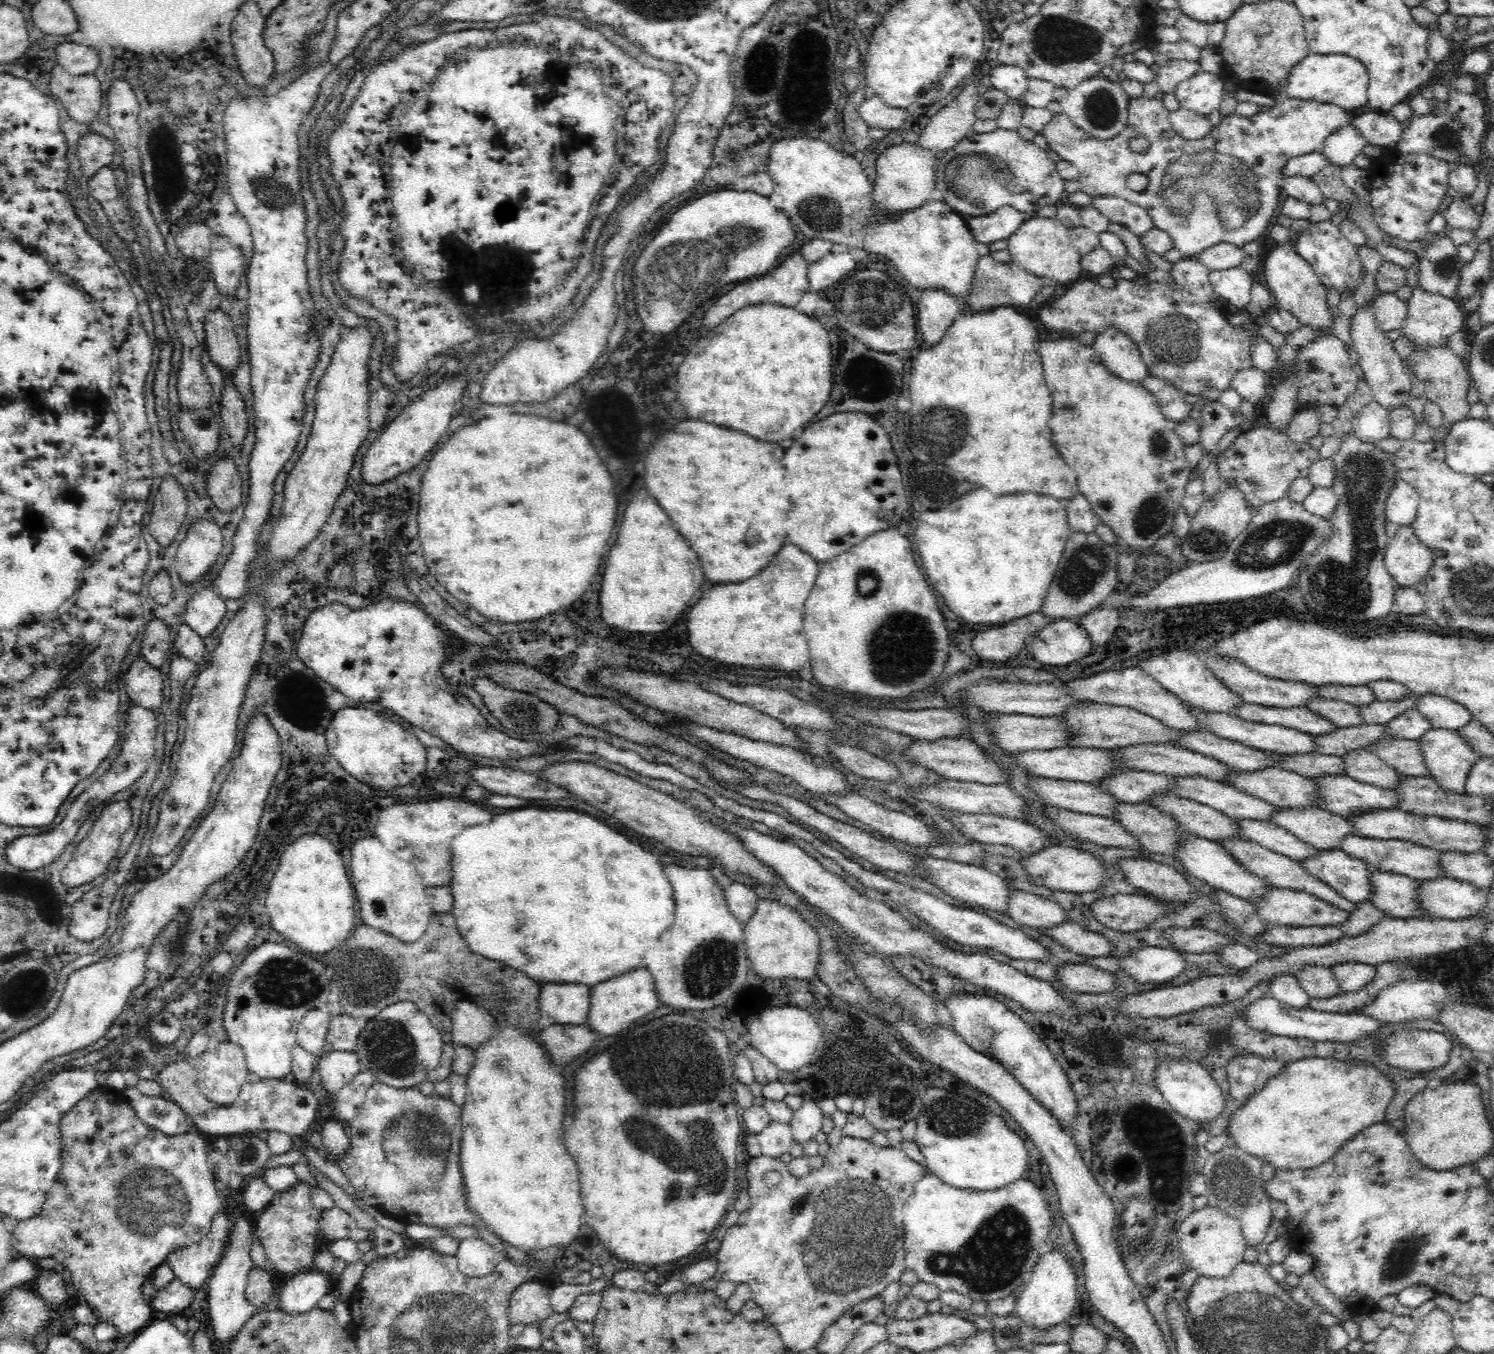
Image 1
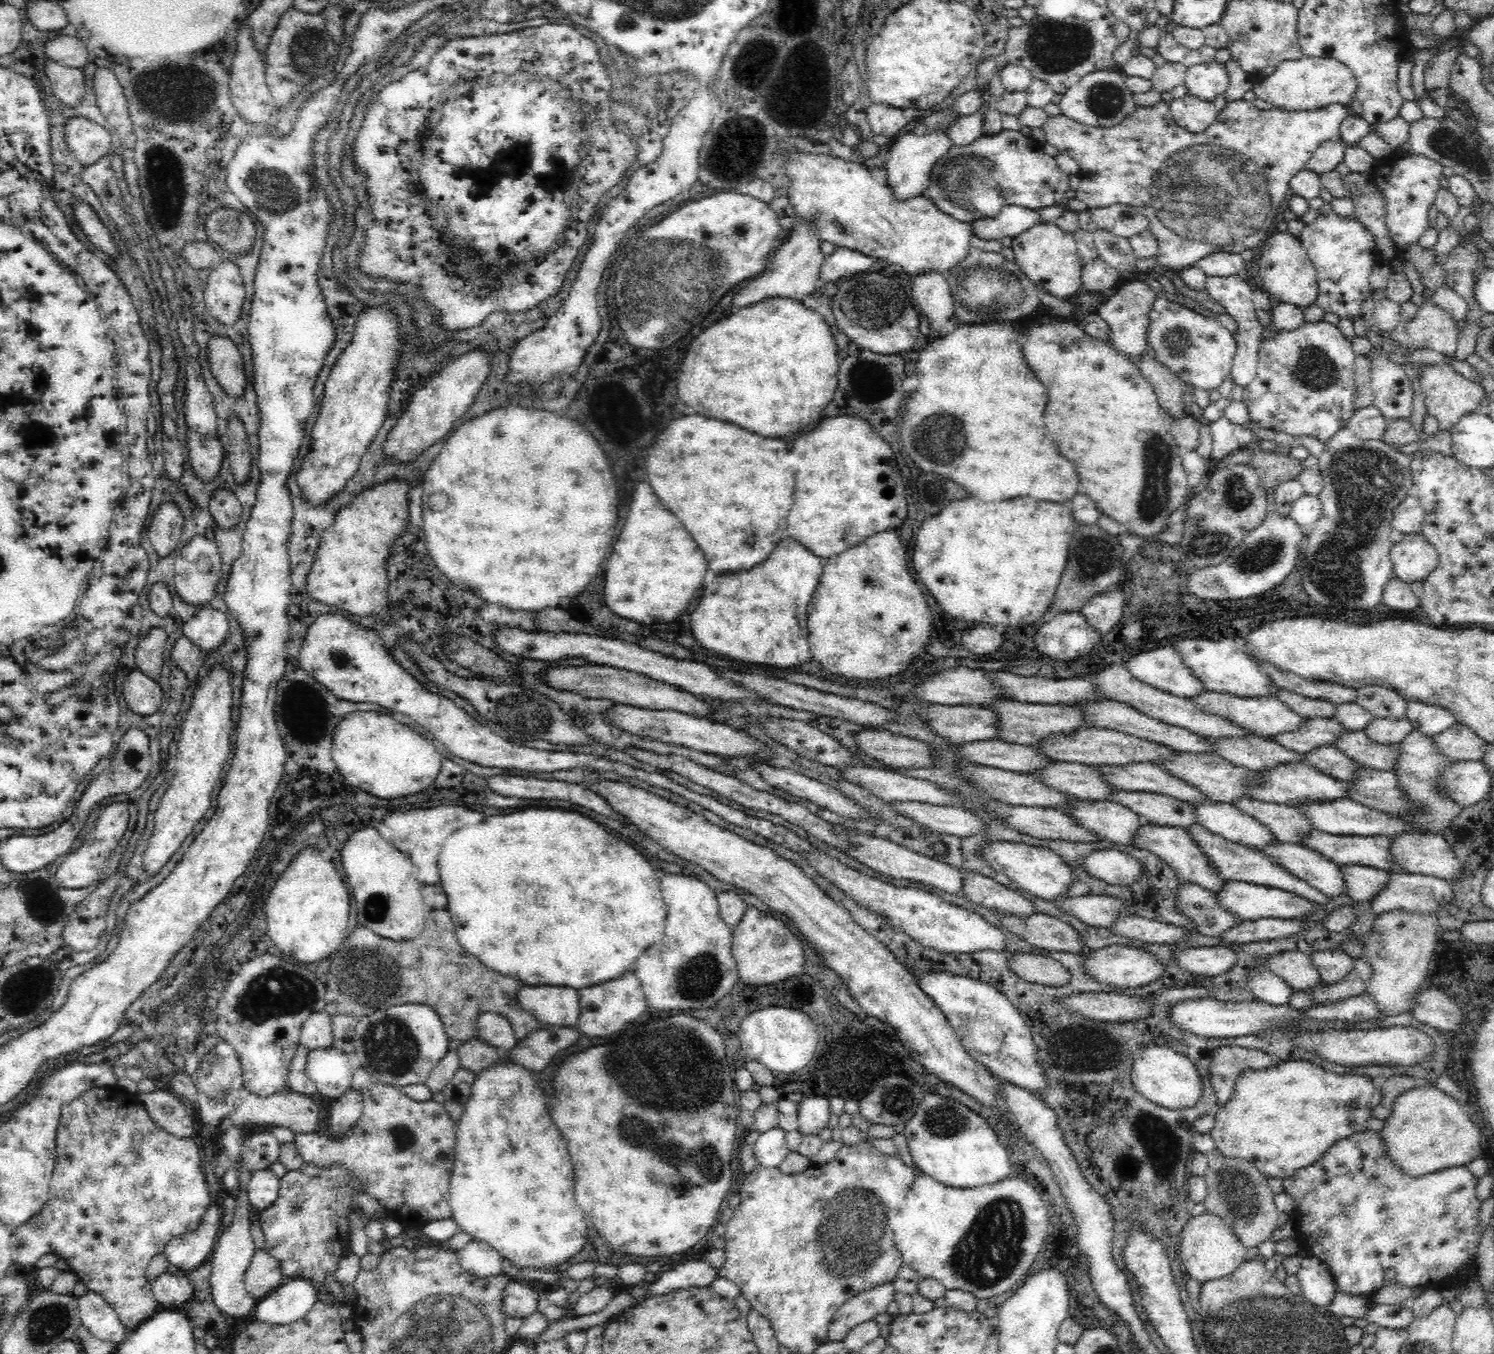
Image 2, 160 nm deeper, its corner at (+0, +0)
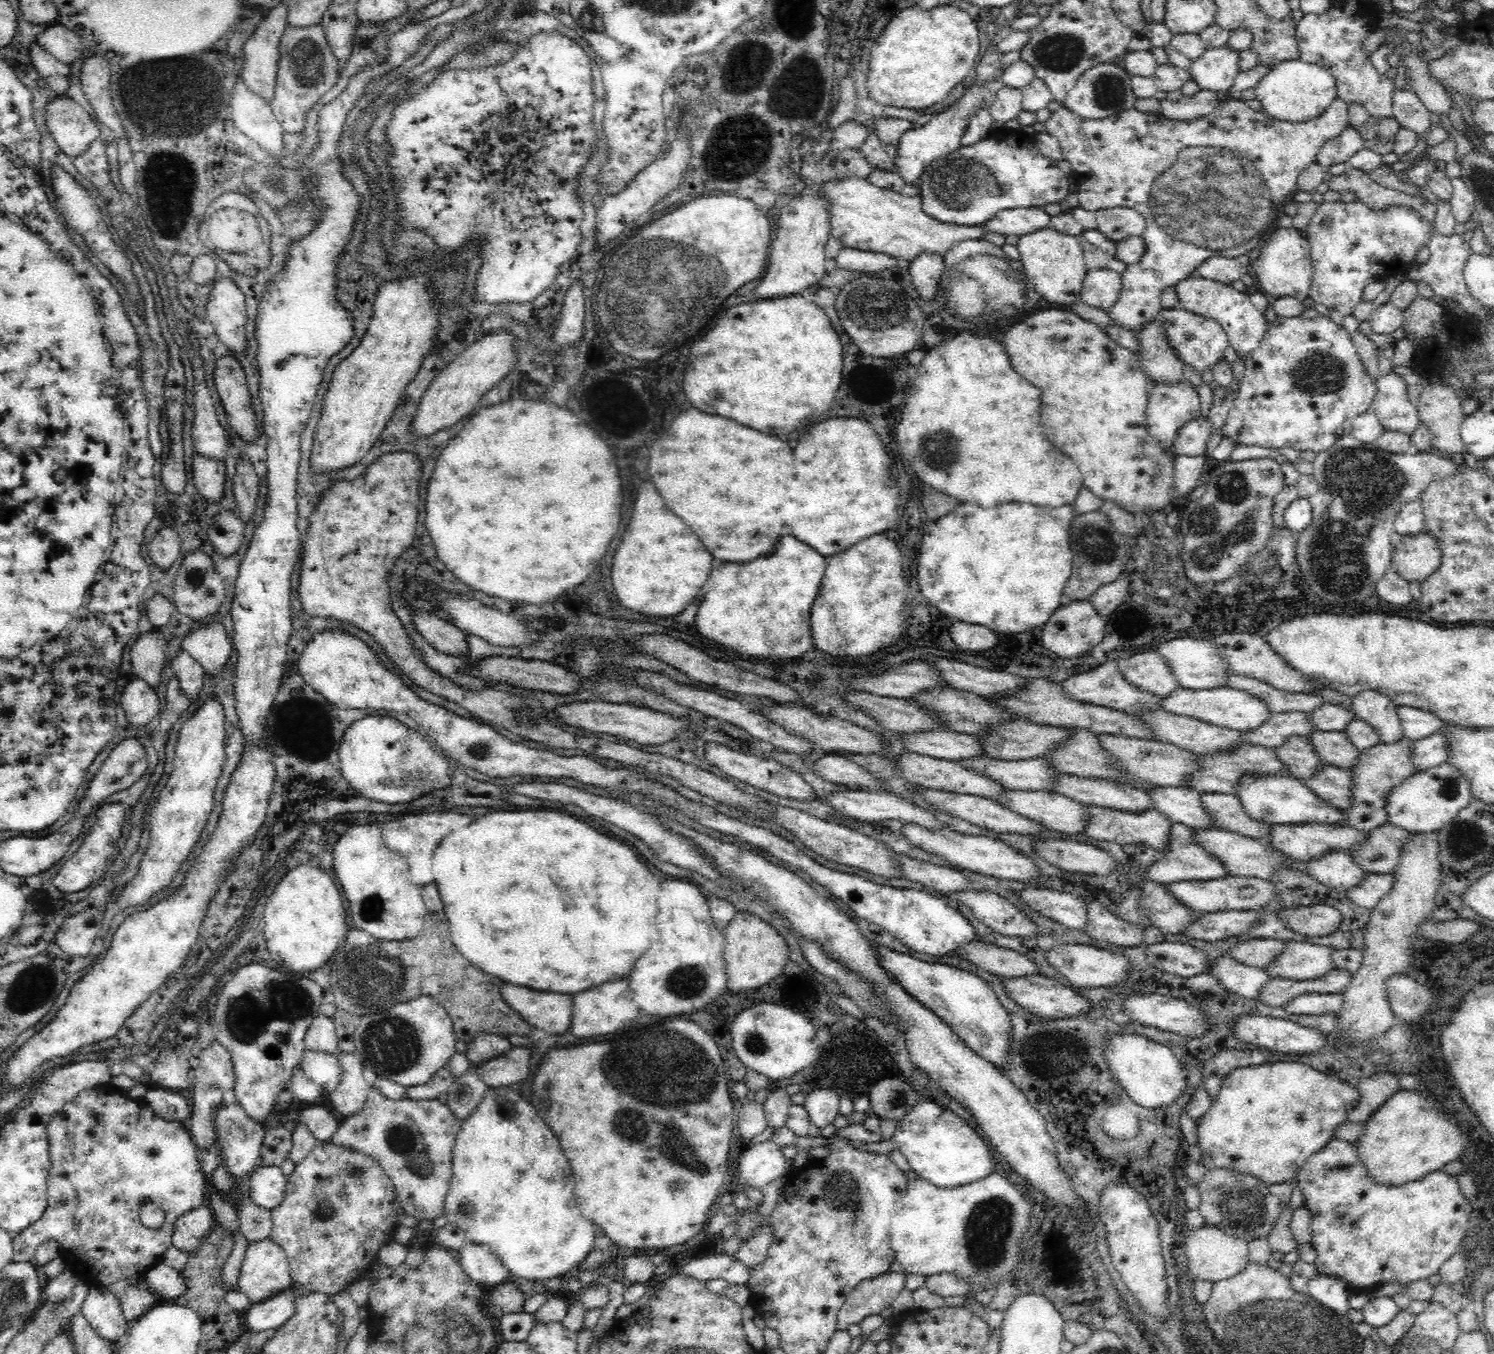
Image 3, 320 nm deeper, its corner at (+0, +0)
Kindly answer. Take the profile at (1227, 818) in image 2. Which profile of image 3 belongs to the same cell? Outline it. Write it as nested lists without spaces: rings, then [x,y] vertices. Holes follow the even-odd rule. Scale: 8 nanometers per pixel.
[[[1154,786],[1144,792],[1151,796],[1152,810],[1164,815],[1171,825],[1178,822],[1191,829],[1215,829],[1203,810],[1200,793],[1178,786]]]

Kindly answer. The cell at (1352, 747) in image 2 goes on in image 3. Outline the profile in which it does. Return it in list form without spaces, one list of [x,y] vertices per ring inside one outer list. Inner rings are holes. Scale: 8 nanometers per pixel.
[[[1314,731],[1308,739],[1320,761],[1339,769],[1358,764],[1358,752],[1344,731]]]

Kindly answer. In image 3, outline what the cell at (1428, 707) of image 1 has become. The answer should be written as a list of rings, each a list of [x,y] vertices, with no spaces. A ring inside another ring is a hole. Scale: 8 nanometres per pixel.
[[[1399,706],[1396,708],[1403,737],[1420,740],[1434,734],[1443,726],[1443,720],[1434,713],[1418,707]]]

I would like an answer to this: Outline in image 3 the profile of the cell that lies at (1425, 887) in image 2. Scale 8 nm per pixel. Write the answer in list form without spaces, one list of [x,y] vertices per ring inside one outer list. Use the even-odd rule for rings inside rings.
[[[1365,874],[1356,886],[1344,890],[1344,896],[1348,897],[1356,906],[1360,908],[1373,909],[1384,894],[1392,888],[1394,882],[1391,874]]]

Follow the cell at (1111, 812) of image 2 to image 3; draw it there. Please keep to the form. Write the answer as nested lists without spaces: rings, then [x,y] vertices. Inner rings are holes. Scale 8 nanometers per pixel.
[[[1005,790],[994,800],[1010,812],[1040,824],[1043,829],[1068,836],[1082,833],[1087,824],[1085,806],[1066,796],[1046,791]]]

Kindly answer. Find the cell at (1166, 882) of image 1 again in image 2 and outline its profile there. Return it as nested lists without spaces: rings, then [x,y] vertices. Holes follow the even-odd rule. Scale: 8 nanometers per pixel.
[[[1116,849],[1090,850],[1079,857],[1077,866],[1082,866],[1084,871],[1094,879],[1103,880],[1106,884],[1118,884],[1118,886],[1128,886],[1143,874],[1143,866],[1138,863],[1138,860]]]

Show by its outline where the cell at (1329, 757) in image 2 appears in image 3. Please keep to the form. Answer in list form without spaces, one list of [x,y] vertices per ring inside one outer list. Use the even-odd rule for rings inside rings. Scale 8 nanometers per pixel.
[[[1290,734],[1282,740],[1280,746],[1274,748],[1274,753],[1288,769],[1290,776],[1298,779],[1309,778],[1316,772],[1316,768],[1325,765],[1316,755],[1310,739],[1302,735]]]

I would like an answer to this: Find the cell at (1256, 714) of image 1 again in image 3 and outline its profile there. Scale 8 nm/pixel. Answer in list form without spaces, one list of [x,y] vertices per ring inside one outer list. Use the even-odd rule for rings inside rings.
[[[1226,686],[1202,690],[1176,688],[1176,690],[1172,690],[1172,693],[1168,694],[1168,696],[1160,698],[1158,704],[1166,712],[1177,715],[1188,715],[1202,722],[1212,723],[1216,726],[1237,731],[1254,730],[1254,728],[1258,728],[1258,726],[1268,718],[1268,714],[1270,714],[1264,702],[1256,698],[1256,696]]]

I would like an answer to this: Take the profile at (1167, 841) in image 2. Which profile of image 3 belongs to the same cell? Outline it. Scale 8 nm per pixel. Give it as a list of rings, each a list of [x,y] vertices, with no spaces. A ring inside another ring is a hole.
[[[1085,806],[1085,812],[1087,812],[1087,824],[1082,834],[1096,841],[1111,841],[1118,844],[1144,843],[1157,852],[1168,846],[1169,831],[1172,825],[1157,810],[1145,811],[1144,813],[1126,813],[1104,809],[1104,807]]]

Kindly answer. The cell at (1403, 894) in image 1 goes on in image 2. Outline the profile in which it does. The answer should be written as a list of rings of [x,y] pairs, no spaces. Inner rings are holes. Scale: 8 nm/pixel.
[[[1358,864],[1340,865],[1339,868],[1344,879],[1344,894],[1360,902],[1370,902],[1388,879],[1383,869]]]

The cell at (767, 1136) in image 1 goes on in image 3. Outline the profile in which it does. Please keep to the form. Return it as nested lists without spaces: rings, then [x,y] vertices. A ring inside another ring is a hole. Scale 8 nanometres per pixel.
[[[767,1140],[753,1142],[738,1157],[738,1191],[748,1187],[762,1191],[770,1182],[784,1176],[788,1161],[781,1148]]]

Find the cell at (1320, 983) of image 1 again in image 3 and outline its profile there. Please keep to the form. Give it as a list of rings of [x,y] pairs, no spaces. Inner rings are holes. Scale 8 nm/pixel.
[[[1242,938],[1228,955],[1242,964],[1264,968],[1270,961],[1274,961],[1284,949],[1285,942],[1272,938]]]

